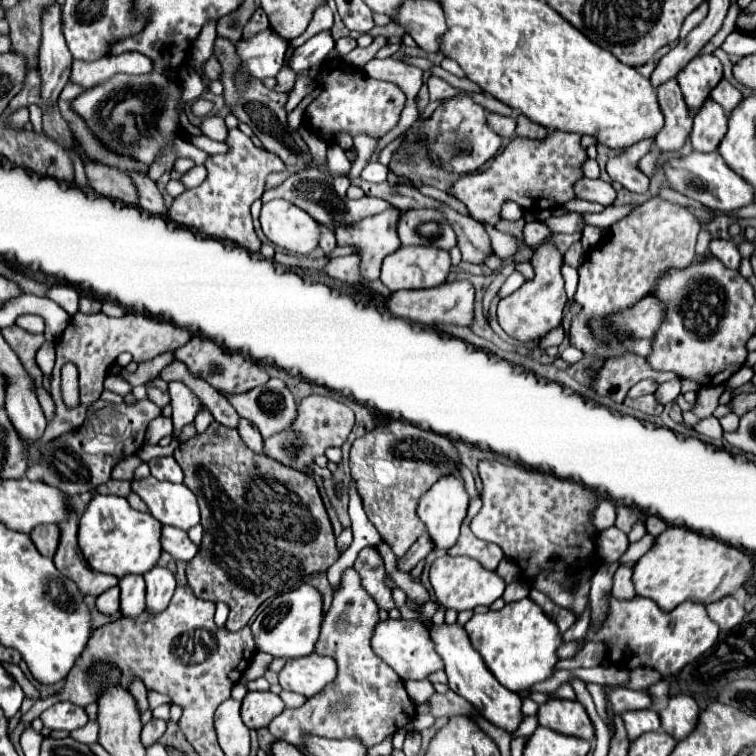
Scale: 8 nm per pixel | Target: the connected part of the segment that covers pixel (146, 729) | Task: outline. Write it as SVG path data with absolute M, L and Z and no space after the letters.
M152 719L148 721L144 727L142 727L142 733L140 733L140 741L144 747L150 747L154 745L166 731L166 721L162 719Z

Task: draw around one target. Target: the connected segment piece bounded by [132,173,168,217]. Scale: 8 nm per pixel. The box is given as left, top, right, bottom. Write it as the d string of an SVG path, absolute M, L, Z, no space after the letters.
M138 173L132 175L134 185L138 187L138 197L140 197L140 207L152 215L160 215L160 217L168 217L168 207L160 195L160 191L156 189L156 185L148 179L146 173Z

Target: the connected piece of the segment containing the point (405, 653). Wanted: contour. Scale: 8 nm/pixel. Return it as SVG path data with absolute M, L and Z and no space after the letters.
M394 619L380 621L376 625L376 629L374 629L372 649L404 681L408 681L408 679L422 681L422 679L428 679L430 673L444 669L444 663L442 663L440 655L434 651L434 645L432 645L432 639L428 635L428 629L418 621L406 621L406 619L402 619L402 621L394 621Z

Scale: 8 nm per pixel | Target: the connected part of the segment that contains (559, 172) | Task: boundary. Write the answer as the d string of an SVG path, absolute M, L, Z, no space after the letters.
M554 131L544 141L516 137L502 153L496 155L486 171L460 177L448 189L448 195L462 201L474 221L496 227L502 219L500 209L506 201L518 203L524 211L542 211L562 207L564 203L576 199L574 185L584 179L582 165L586 159L588 155L580 147L580 135L576 133Z

